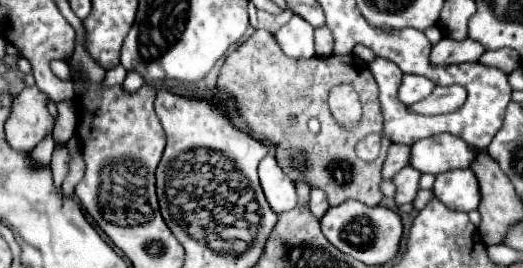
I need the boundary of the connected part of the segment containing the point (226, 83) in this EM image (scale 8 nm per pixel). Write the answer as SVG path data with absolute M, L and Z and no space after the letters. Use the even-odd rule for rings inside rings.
M255 31L245 43L241 43L233 53L227 55L227 59L225 59L225 63L219 71L217 85L215 85L215 99L229 103L227 95L231 95L231 99L237 103L239 117L249 127L251 135L261 139L261 141L267 141L275 147L275 159L293 183L307 183L309 187L317 187L317 189L325 191L329 205L339 205L347 199L357 199L365 205L377 205L381 201L383 195L379 193L379 183L381 183L379 167L383 165L383 159L385 159L385 153L387 153L387 147L391 145L391 141L385 139L385 137L381 139L379 159L375 159L371 163L361 161L355 155L355 143L357 141L361 141L369 133L381 133L381 129L383 129L383 117L381 117L381 107L379 107L379 91L375 87L375 81L371 79L371 73L367 71L365 61L361 61L355 55L327 55L327 57L311 57L311 59L291 59L291 57L281 53L277 41L273 39L273 35L269 31ZM335 83L353 85L353 89L361 97L363 117L361 117L361 125L355 131L341 131L341 127L335 123L335 119L329 113L327 95L329 95L329 91ZM291 115L297 117L295 123L289 121ZM309 117L319 119L319 123L321 123L319 135L307 135L309 133L307 131Z

